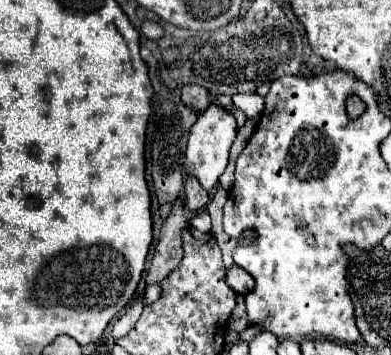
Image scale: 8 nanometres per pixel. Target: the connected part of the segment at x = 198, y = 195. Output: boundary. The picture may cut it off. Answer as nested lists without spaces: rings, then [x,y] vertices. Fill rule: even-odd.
[[[187,177],[183,187],[183,203],[189,211],[201,211],[209,203],[209,193],[195,179]]]

